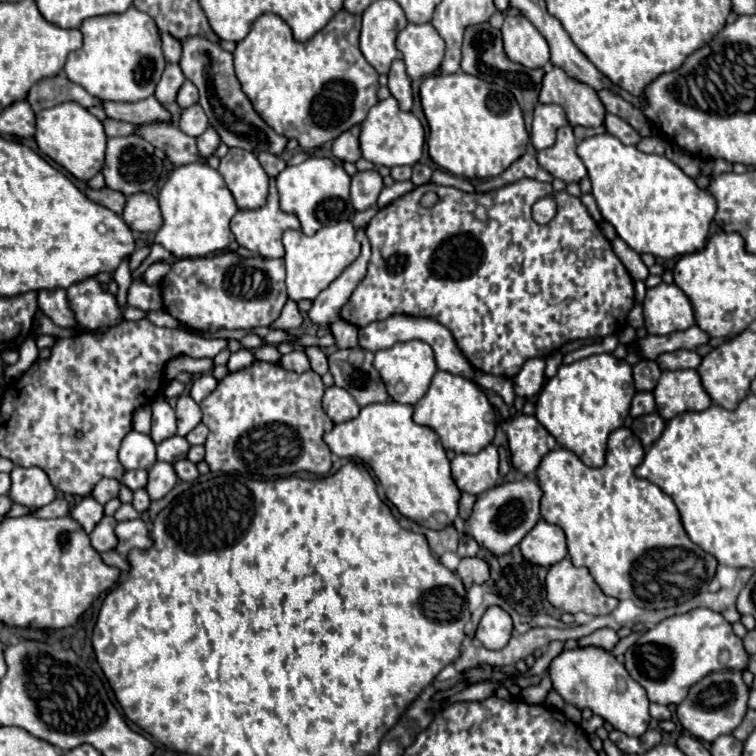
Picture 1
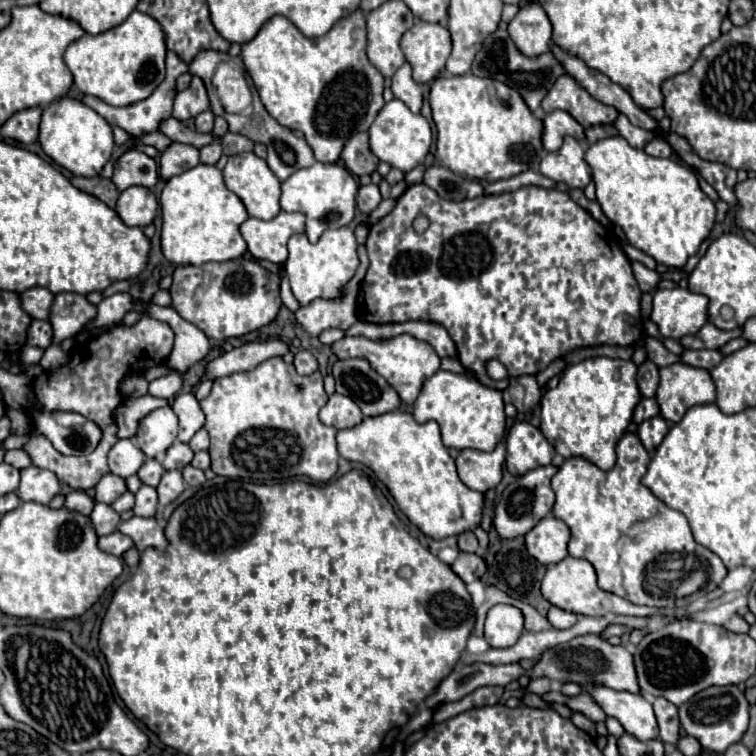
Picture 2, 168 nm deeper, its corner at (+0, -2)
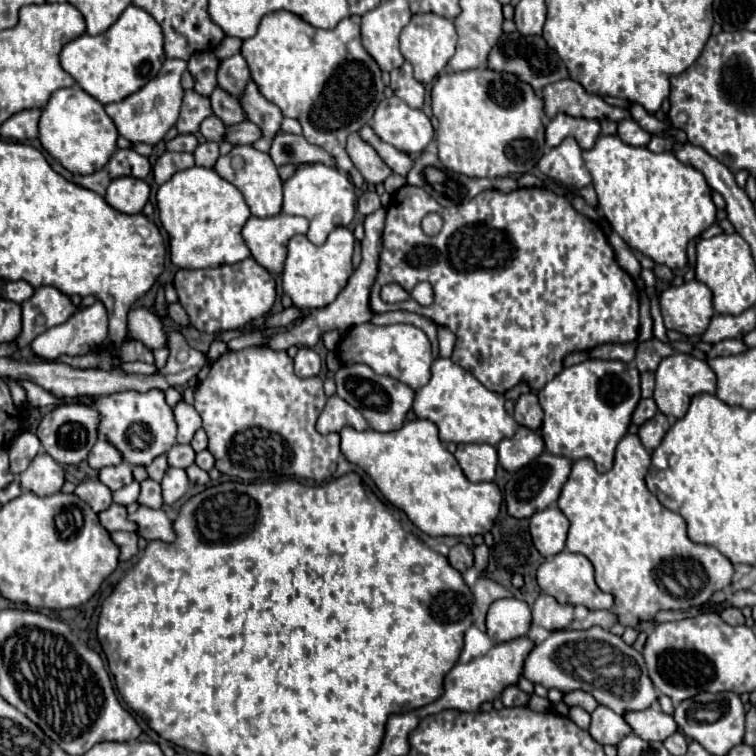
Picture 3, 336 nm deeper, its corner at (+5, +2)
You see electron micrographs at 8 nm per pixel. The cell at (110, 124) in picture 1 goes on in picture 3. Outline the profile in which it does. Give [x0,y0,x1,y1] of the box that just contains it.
[165,135,197,153]

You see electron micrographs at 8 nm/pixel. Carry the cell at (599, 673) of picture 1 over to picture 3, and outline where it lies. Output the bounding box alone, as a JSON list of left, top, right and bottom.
[623,705,677,741]

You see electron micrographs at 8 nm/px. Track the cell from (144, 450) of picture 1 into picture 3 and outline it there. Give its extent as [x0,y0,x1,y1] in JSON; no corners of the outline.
[87,437,123,469]

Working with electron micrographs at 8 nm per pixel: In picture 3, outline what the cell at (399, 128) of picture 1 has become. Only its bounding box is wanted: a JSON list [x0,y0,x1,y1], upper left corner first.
[373,95,433,155]

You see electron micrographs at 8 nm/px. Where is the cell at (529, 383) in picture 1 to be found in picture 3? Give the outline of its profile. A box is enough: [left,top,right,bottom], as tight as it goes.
[515,393,543,429]

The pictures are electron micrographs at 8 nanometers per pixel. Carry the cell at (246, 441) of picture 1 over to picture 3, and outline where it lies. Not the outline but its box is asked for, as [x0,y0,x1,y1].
[195,347,339,483]

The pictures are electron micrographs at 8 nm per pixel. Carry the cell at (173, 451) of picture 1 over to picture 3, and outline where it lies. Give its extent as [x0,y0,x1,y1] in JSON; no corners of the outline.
[167,445,195,469]

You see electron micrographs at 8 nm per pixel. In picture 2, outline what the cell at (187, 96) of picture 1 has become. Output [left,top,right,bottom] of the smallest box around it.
[174,75,210,121]

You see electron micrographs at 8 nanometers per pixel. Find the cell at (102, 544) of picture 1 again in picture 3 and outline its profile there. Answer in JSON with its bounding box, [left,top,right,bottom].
[111,531,137,561]

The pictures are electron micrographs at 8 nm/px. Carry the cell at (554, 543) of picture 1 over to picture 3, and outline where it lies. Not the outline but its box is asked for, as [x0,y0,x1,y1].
[529,507,569,557]

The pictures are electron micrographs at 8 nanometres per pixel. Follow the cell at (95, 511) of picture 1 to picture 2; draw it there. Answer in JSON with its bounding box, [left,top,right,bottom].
[90,503,120,537]

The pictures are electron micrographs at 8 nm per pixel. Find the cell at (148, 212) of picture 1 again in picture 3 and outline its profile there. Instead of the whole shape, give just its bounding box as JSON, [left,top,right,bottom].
[105,177,149,215]

